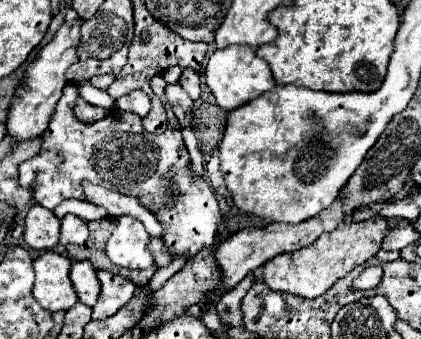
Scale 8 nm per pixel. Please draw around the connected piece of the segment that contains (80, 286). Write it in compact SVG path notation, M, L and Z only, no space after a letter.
M85 260L81 262L71 262L71 272L69 272L69 278L75 286L75 292L79 296L79 302L87 304L87 306L93 306L97 302L97 296L99 296L99 280L95 276L95 270L93 266Z

